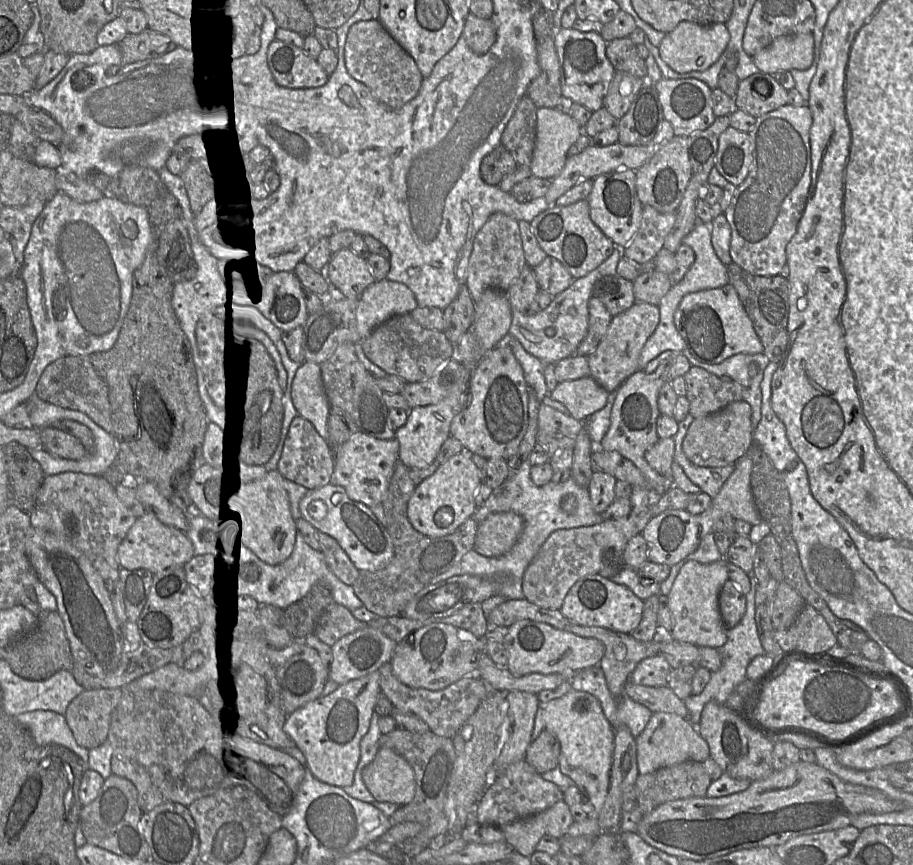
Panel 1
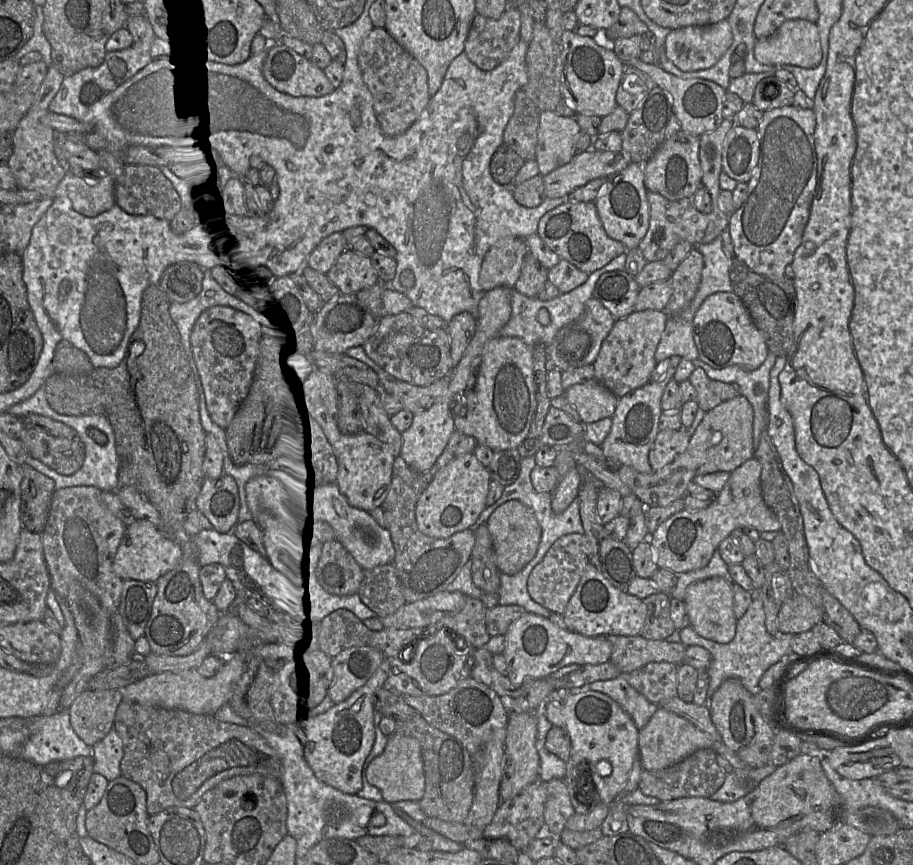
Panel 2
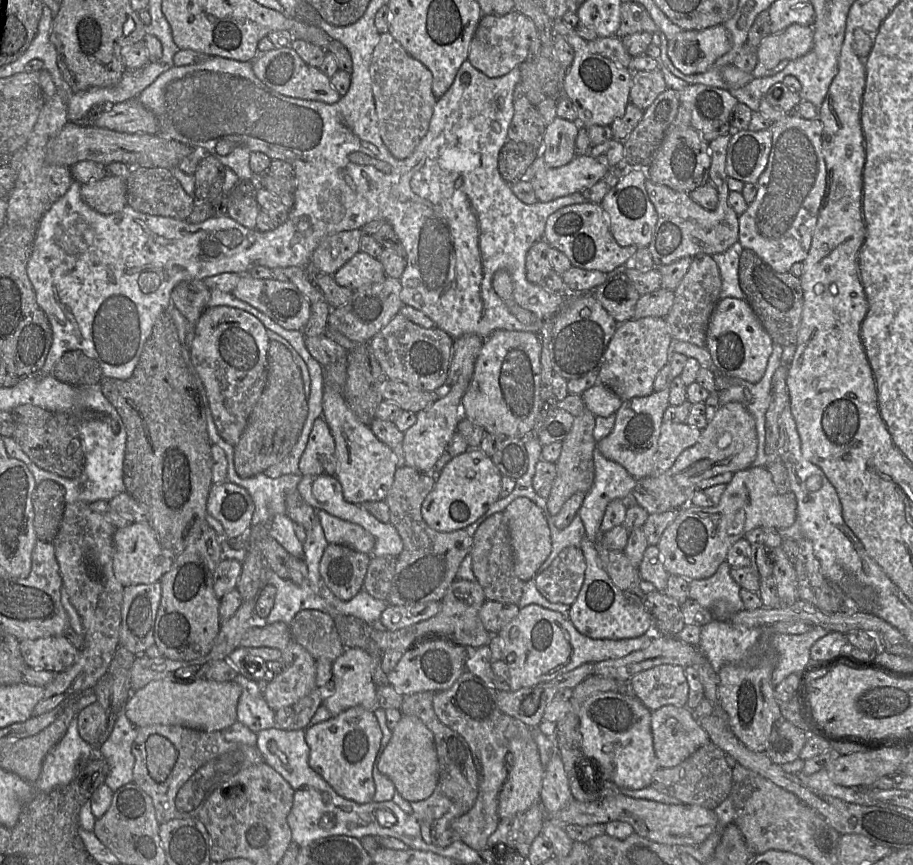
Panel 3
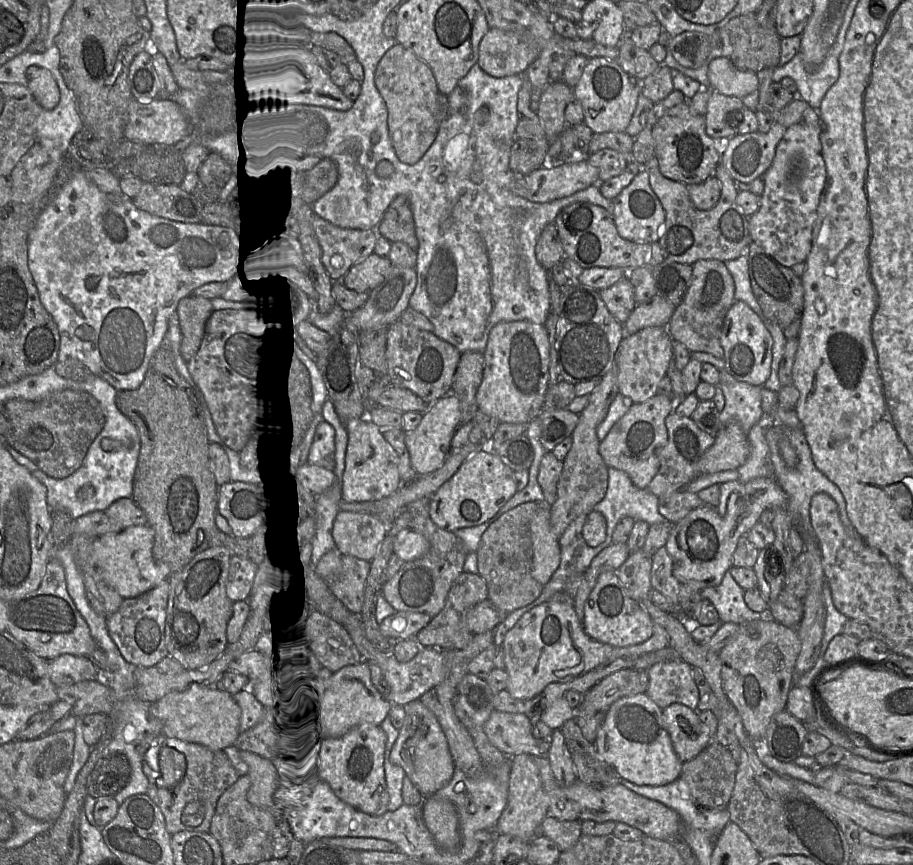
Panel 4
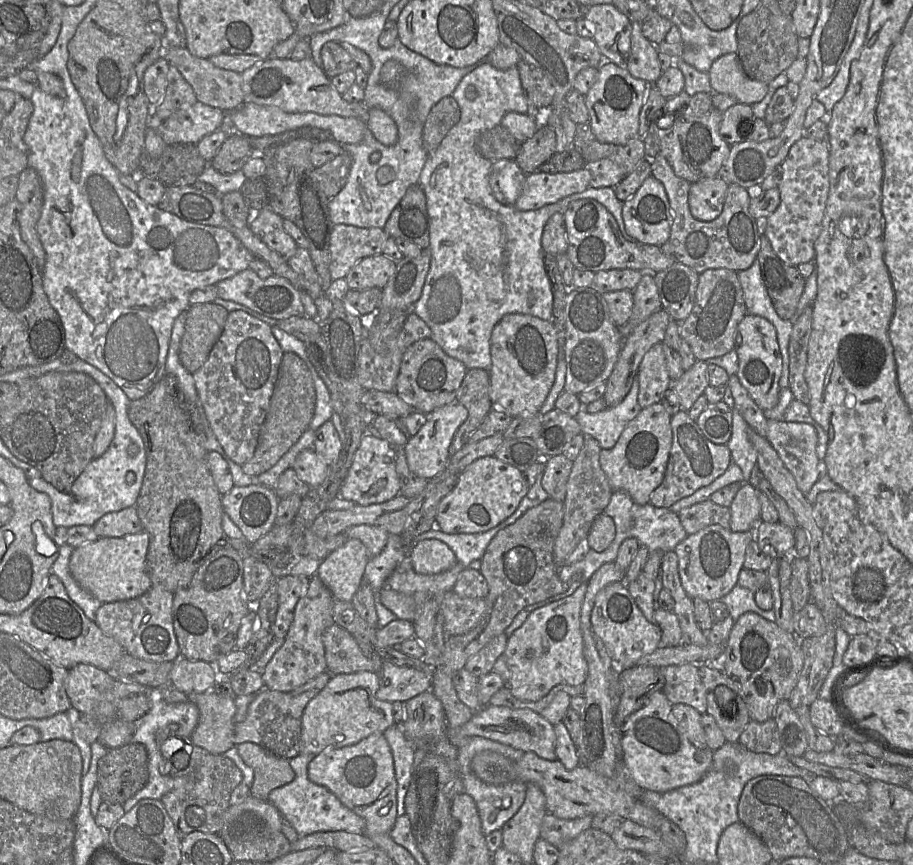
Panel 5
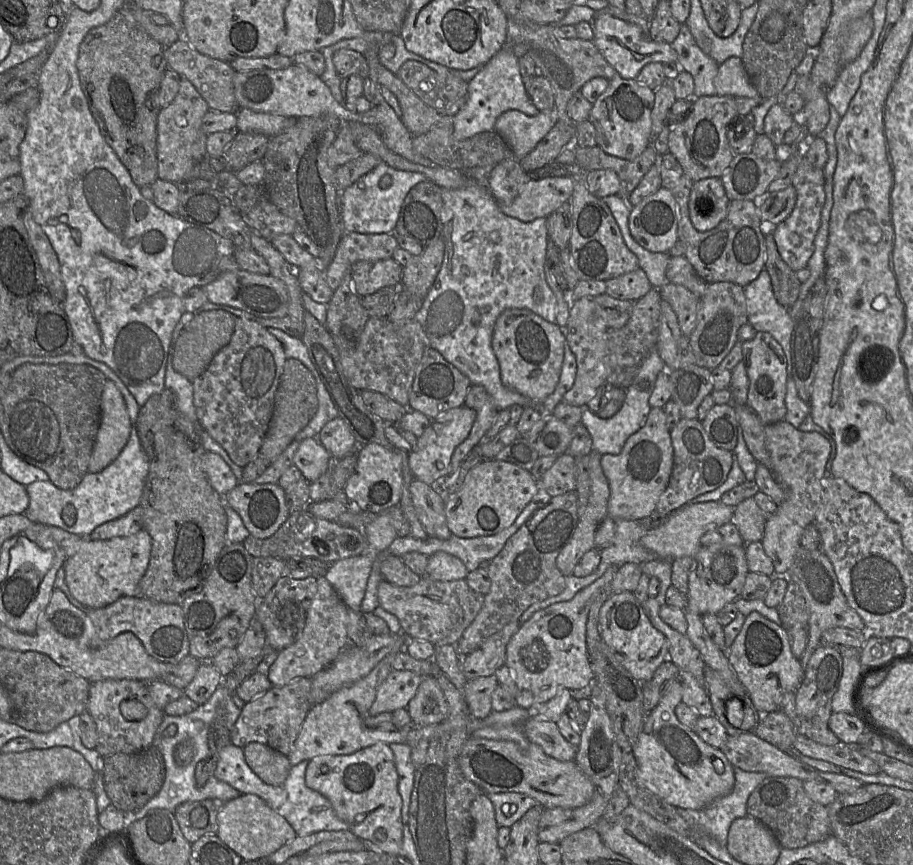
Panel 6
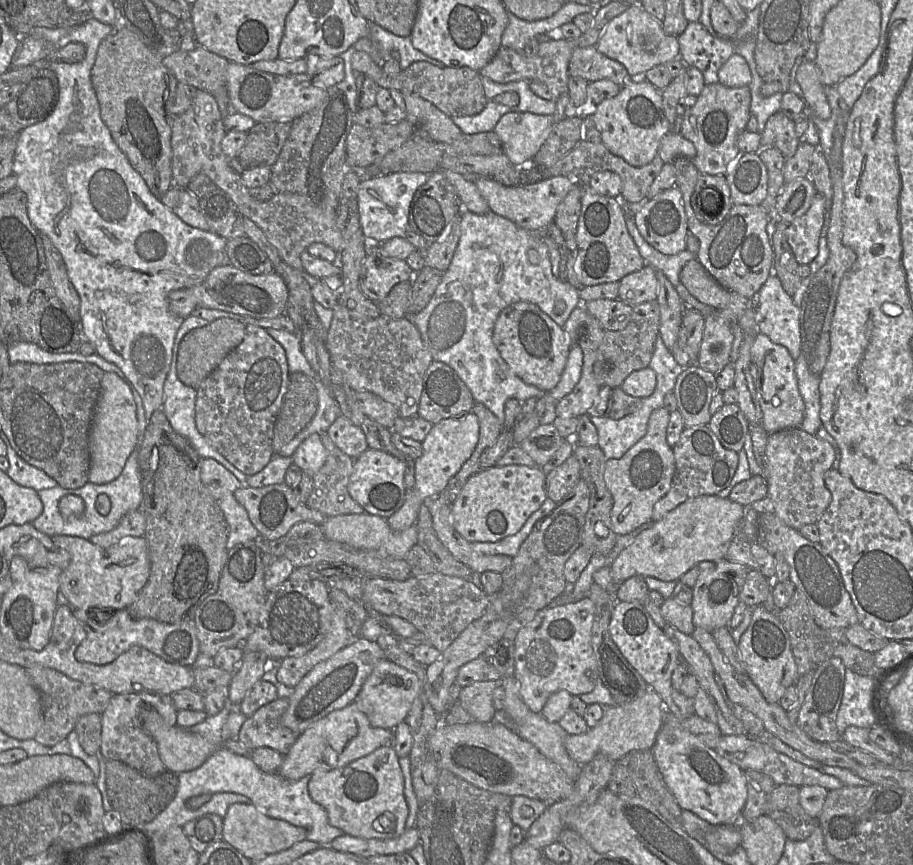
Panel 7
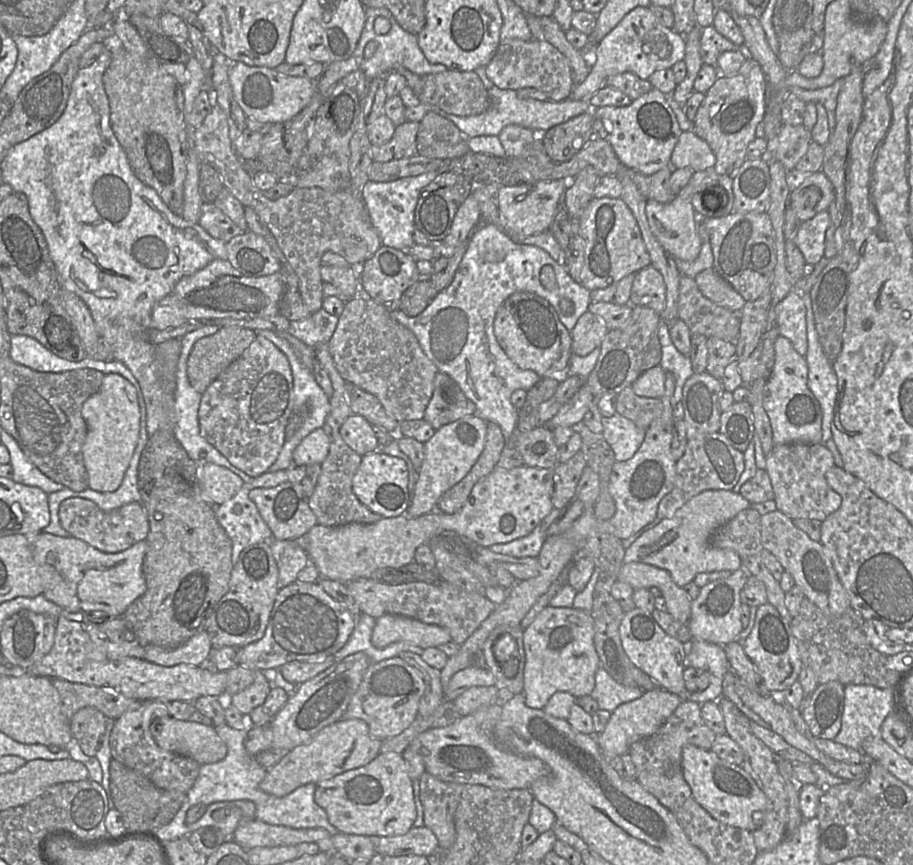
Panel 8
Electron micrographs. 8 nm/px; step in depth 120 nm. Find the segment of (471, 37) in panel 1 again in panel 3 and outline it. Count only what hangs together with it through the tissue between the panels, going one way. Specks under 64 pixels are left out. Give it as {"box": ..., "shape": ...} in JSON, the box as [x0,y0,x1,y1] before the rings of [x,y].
{"box":[467,11,539,77],"shape":[[[511,11],[503,16],[484,15],[471,40],[467,60],[487,77],[501,77],[525,62],[535,39],[539,39],[539,34],[534,22],[520,12]]]}

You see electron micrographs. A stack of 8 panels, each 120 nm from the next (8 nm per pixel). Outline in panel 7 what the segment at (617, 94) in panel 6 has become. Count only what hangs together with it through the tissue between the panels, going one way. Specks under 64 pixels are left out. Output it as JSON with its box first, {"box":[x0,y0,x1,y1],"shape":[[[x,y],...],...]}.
{"box":[584,78,673,167],"shape":[[[644,78],[631,79],[615,97],[603,100],[596,106],[588,104],[584,110],[593,115],[601,133],[601,142],[606,148],[635,167],[650,163],[658,154],[663,136],[673,131],[664,114],[661,90]]]}

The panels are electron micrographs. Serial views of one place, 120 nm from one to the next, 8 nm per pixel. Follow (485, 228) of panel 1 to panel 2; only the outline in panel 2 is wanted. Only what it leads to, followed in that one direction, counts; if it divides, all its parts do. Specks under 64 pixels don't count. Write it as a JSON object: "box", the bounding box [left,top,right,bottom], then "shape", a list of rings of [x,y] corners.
{"box":[479,238,528,292],"shape":[[[505,238],[498,241],[485,254],[479,284],[486,292],[496,287],[514,288],[528,248],[524,239]]]}

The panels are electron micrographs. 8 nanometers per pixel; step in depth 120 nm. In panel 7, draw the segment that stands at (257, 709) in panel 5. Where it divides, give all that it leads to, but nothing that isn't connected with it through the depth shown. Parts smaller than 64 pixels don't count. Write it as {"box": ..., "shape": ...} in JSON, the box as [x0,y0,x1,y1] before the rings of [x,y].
{"box":[238,697,298,755],"shape":[[[278,697],[247,717],[238,735],[238,741],[250,750],[269,747],[286,755],[298,734],[281,723],[289,704],[288,698]]]}

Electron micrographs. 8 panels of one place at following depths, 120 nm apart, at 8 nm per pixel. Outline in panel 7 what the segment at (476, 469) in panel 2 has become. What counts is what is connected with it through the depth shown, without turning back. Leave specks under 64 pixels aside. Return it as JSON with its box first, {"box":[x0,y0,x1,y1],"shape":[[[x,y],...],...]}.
{"box":[451,466,548,543],"shape":[[[492,466],[472,475],[451,505],[454,529],[471,543],[498,542],[517,534],[548,498],[546,473],[541,467]]]}

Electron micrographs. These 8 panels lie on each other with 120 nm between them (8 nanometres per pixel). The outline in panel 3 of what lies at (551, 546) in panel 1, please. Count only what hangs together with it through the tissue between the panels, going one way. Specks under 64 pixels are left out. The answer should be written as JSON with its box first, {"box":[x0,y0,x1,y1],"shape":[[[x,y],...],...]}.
{"box":[535,547,586,606],"shape":[[[567,547],[559,553],[547,569],[536,575],[535,585],[549,602],[571,606],[582,588],[585,570],[586,562],[581,548]]]}

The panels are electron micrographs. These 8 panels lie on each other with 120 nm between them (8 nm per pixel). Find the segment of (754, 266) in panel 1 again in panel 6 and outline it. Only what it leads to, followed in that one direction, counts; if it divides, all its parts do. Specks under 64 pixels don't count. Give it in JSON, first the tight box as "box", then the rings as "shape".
{"box":[772,156,826,272],"shape":[[[803,156],[791,185],[797,193],[795,207],[785,220],[775,225],[772,234],[780,256],[792,270],[797,272],[807,267],[808,261],[815,251],[815,237],[821,225],[821,212],[826,199],[824,171],[813,166]]]}

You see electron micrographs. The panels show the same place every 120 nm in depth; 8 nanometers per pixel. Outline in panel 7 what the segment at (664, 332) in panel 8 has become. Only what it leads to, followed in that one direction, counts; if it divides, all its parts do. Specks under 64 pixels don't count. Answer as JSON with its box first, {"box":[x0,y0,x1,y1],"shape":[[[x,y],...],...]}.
{"box":[648,334,685,401],"shape":[[[659,334],[648,367],[654,370],[657,379],[656,388],[650,396],[664,401],[665,396],[673,392],[677,377],[685,368],[676,362],[672,350],[666,347]]]}

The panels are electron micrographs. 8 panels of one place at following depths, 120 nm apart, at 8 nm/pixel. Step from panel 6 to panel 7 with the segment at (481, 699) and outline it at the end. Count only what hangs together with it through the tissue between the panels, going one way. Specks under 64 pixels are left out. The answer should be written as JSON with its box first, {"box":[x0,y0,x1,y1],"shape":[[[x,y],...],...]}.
{"box":[459,681,499,722],"shape":[[[478,681],[461,688],[459,702],[462,707],[478,722],[493,720],[496,709],[493,705],[494,690],[499,681]]]}

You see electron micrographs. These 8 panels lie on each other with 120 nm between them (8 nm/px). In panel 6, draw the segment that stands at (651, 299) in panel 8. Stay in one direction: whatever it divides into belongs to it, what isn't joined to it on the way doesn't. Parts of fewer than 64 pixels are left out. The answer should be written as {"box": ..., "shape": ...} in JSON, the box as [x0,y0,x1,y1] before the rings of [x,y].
{"box":[605,268,653,303],"shape":[[[641,268],[606,280],[605,282],[605,294],[619,300],[628,300],[633,303],[653,288],[646,273]]]}

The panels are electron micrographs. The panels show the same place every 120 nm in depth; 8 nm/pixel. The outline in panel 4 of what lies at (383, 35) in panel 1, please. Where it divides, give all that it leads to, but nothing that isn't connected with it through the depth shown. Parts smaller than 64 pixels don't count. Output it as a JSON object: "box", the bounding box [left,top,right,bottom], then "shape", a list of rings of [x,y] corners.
{"box":[374,43,439,165],"shape":[[[396,43],[378,62],[374,82],[387,107],[389,137],[395,153],[401,162],[414,165],[424,156],[438,133],[439,91],[435,77],[429,66],[411,50]]]}

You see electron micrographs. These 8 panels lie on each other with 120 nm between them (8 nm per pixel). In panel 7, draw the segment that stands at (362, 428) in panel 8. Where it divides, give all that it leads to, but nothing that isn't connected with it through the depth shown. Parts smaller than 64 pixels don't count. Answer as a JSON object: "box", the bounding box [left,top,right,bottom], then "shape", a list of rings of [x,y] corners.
{"box":[326,415,369,459],"shape":[[[342,415],[336,418],[326,433],[340,450],[353,459],[369,448],[363,431]]]}

